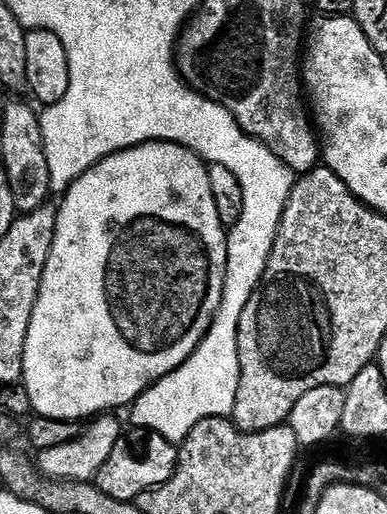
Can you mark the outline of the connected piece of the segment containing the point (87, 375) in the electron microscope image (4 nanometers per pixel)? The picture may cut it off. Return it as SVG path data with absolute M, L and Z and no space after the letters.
M146 142L142 146L116 152L97 162L88 172L84 172L84 176L76 179L61 198L62 206L57 207L58 219L56 236L52 240L52 252L48 252L48 264L44 264L44 276L40 280L40 292L36 308L32 312L32 324L28 324L21 385L26 386L30 406L37 417L45 418L47 414L54 414L52 420L81 423L82 418L90 420L107 412L118 412L121 406L129 407L149 386L180 368L180 364L184 364L184 360L188 360L202 343L202 338L214 321L214 313L222 303L228 260L228 230L220 220L220 212L216 212L216 200L212 200L212 184L208 184L207 163L188 148L177 146L175 142Z

